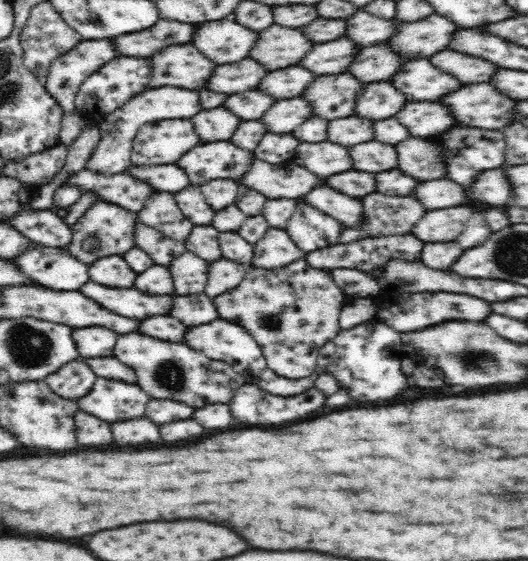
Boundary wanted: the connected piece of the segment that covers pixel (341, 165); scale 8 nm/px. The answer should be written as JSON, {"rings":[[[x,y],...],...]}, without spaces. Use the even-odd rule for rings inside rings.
{"rings":[[[332,142],[300,143],[290,162],[323,179],[354,169],[349,148]]]}

